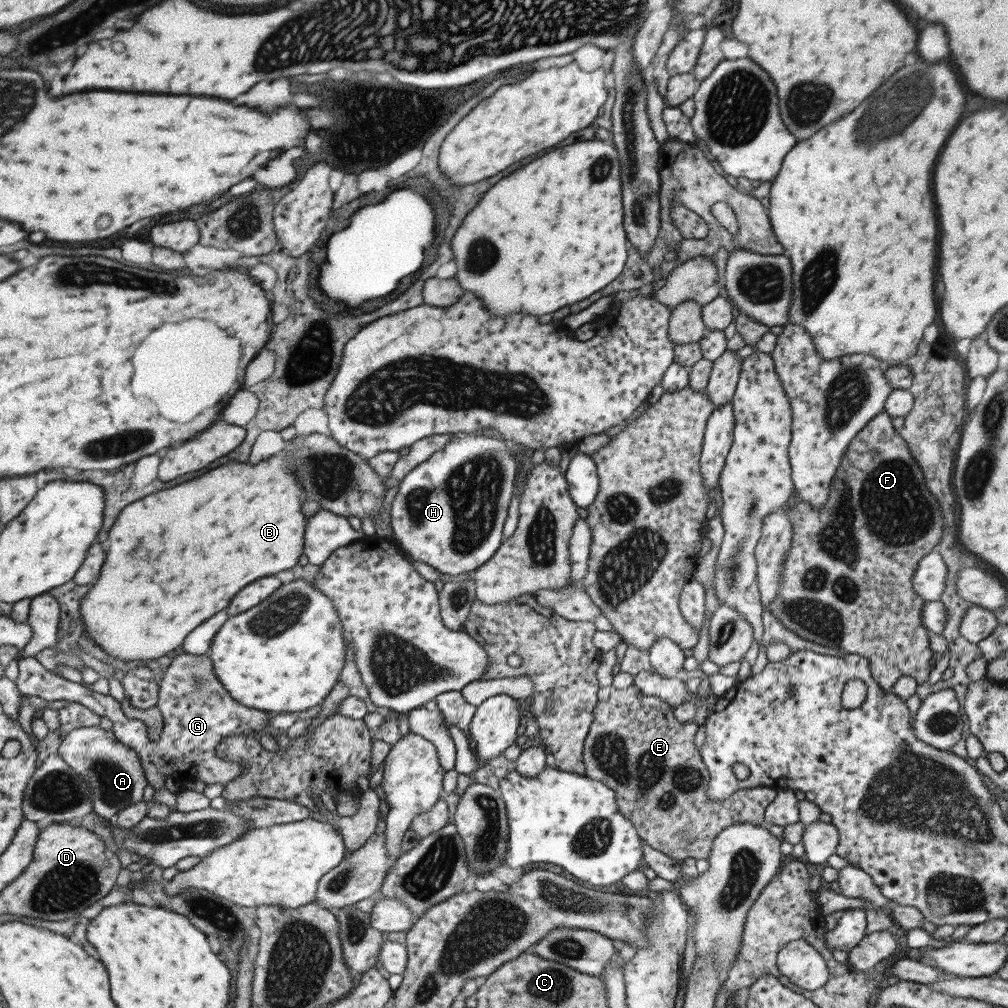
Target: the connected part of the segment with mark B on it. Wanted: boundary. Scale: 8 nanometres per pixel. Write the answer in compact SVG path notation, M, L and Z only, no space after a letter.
M285 449L281 450L269 460L257 464L233 460L209 469L195 480L159 489L126 504L106 532L107 548L103 566L94 584L79 601L78 611L87 638L93 640L103 652L119 660L142 662L159 658L177 648L195 626L223 610L237 590L241 590L247 582L295 566L298 556L303 553L302 536L306 525L306 518L299 511L299 506L307 498L302 495L292 468L286 462L286 454Z

